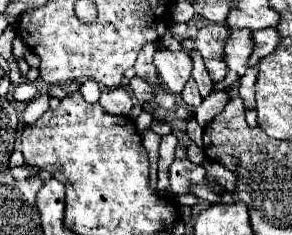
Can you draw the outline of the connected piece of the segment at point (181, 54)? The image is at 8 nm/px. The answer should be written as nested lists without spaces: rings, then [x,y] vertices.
[[[156,50],[154,54],[154,66],[158,70],[158,76],[162,84],[174,92],[180,94],[186,80],[190,78],[192,60],[184,50],[172,52],[172,50]]]

